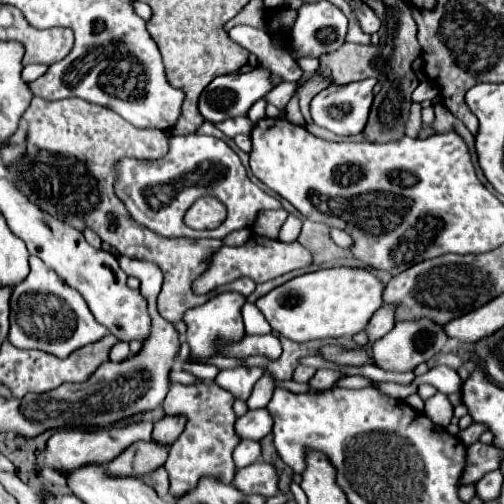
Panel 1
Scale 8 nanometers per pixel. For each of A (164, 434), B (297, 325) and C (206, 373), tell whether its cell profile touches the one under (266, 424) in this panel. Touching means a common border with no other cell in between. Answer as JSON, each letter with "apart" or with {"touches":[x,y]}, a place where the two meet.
{"A":"apart","B":"apart","C":"apart"}

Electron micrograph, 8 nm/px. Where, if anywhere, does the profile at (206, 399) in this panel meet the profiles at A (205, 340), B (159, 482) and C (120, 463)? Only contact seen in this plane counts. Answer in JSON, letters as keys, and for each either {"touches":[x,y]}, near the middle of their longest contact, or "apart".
{"A":"apart","B":{"touches":[168,480]},"C":{"touches":[167,455]}}

